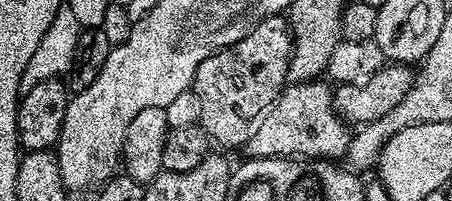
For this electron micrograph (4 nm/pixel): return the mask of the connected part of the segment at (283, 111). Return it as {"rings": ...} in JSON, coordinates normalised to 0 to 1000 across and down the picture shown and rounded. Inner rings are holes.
{"rings":[[[708,388],[679,413],[642,408],[588,552],[573,642],[546,701],[538,751],[553,791],[735,791],[772,766],[777,632],[746,567],[737,517],[739,438]],[[774,647],[774,652],[772,652]],[[754,771],[754,776],[752,776]]]}

